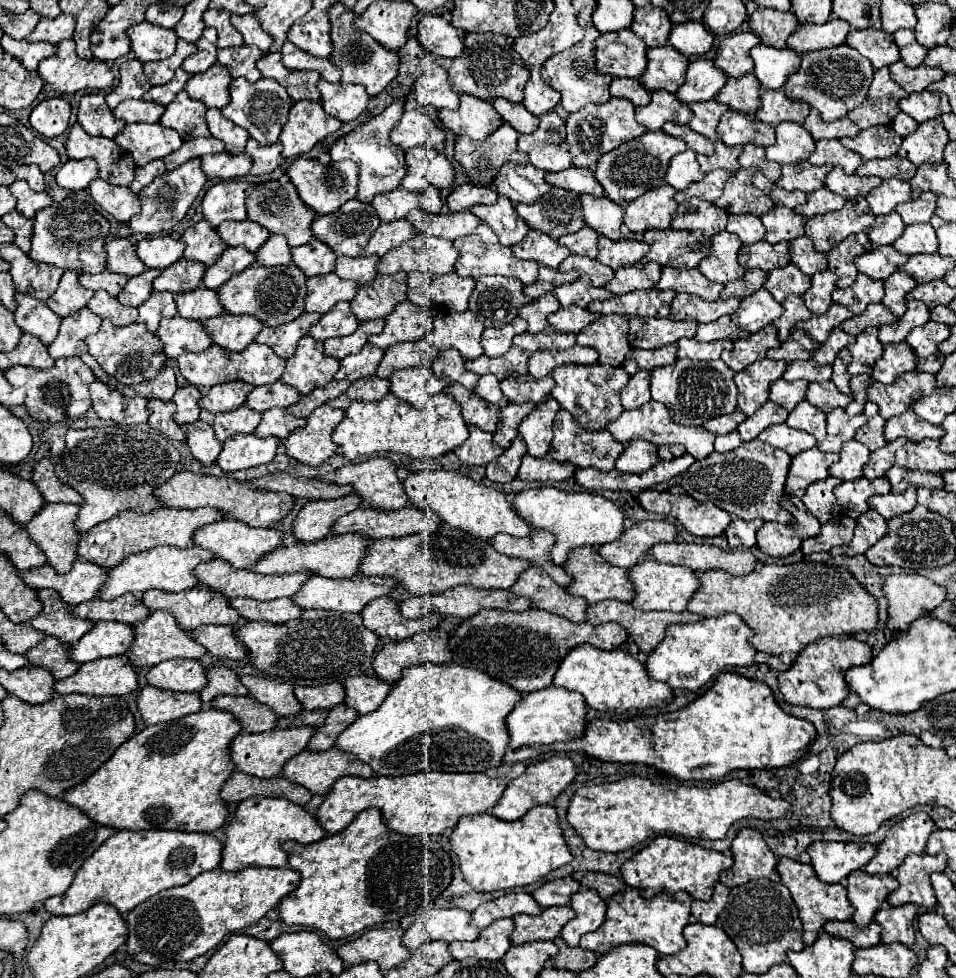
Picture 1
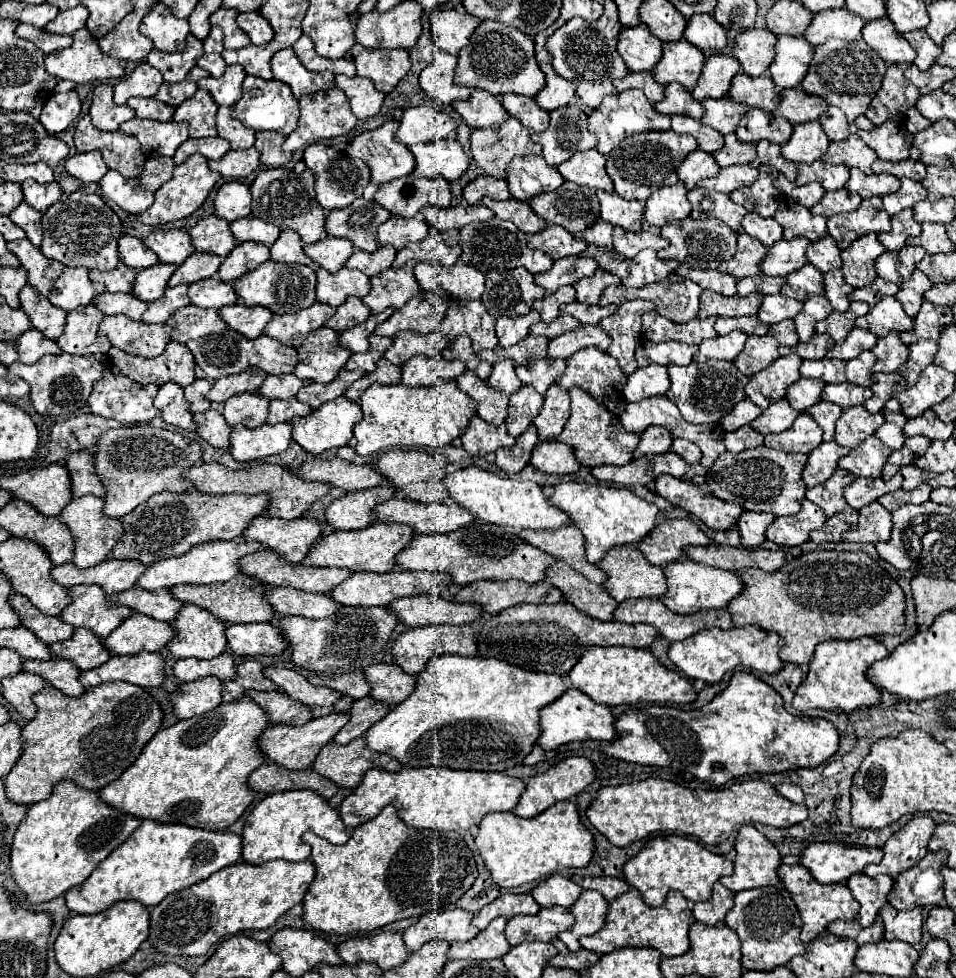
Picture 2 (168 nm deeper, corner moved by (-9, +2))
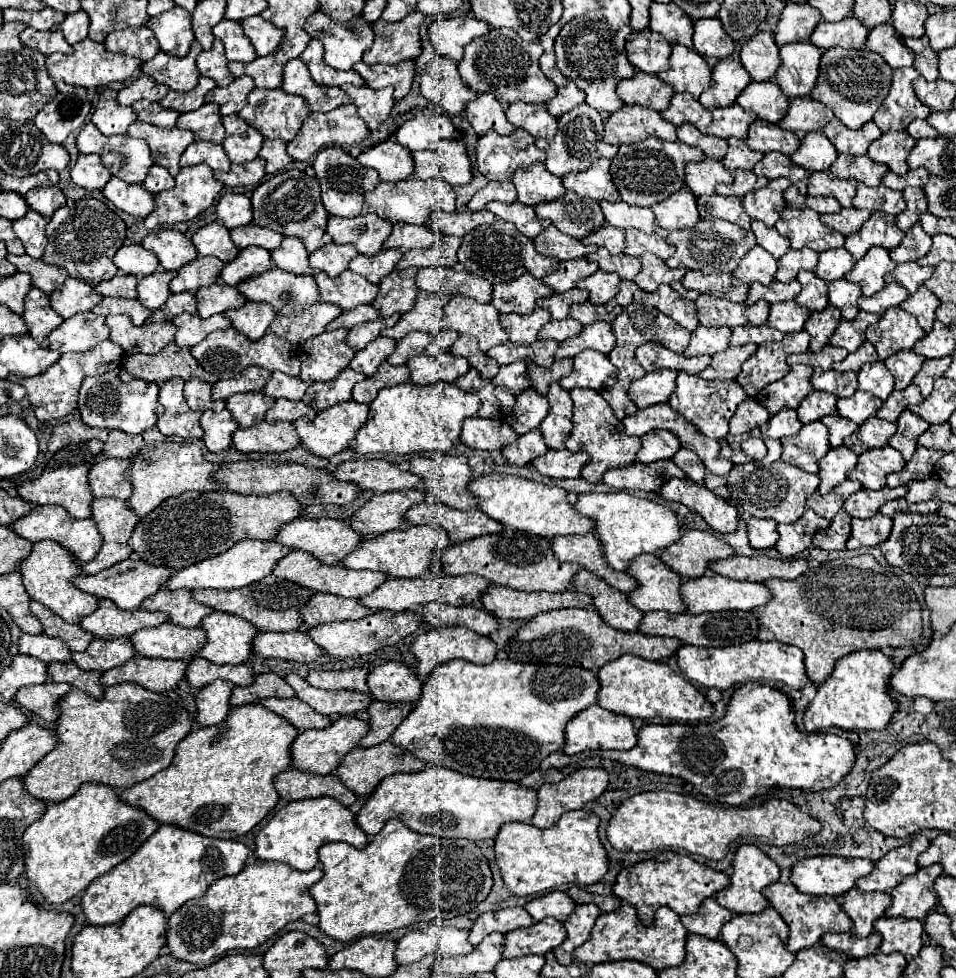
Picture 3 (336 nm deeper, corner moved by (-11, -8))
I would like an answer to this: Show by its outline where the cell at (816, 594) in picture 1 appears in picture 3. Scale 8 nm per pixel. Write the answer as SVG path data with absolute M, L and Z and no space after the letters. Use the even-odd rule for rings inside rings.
M871 555L825 561L813 567L813 571L807 571L807 575L801 575L801 579L769 579L765 581L765 587L771 593L771 601L753 609L753 615L757 615L757 621L761 623L757 639L797 645L805 655L805 673L817 685L831 675L835 661L843 655L859 649L909 647L919 645L921 641L921 609L915 595L889 567L879 565Z

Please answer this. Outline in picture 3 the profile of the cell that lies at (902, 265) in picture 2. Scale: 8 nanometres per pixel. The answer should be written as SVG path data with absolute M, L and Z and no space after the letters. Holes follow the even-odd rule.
M901 263L895 267L895 271L891 271L889 275L885 275L885 281L895 281L899 285L903 285L909 293L915 293L917 287L929 279L933 273L933 267L927 265L927 267L921 267L917 263Z

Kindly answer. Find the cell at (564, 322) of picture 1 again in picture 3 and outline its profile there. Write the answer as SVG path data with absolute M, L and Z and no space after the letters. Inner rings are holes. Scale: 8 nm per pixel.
M585 301L585 303L581 303L581 305L573 305L571 309L569 309L569 317L573 317L573 319L577 319L581 325L591 325L591 323L595 323L595 321L607 321L607 323L611 323L615 317L617 317L617 309L613 309L611 313L603 307L603 305L593 305L593 303L589 303L589 301Z

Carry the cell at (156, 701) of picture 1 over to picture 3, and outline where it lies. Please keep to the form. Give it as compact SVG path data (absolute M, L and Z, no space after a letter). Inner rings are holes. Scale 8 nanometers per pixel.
M217 679L203 689L199 689L195 703L197 703L197 713L195 721L199 727L207 725L217 725L221 723L227 713L229 713L229 697L231 697L231 683Z

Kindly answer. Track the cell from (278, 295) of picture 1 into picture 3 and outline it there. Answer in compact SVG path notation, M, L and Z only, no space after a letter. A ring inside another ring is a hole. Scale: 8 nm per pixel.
M269 269L237 287L247 301L269 303L275 313L301 313L319 301L319 291L311 275L293 275L281 269Z

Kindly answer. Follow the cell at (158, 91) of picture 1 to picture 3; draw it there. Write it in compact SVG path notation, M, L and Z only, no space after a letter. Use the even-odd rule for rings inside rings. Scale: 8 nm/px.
M199 77L199 83L197 83L197 87L193 91L187 91L187 93L169 91L165 95L165 99L161 101L161 105L167 107L167 109L173 109L173 111L179 111L179 113L195 111L195 109L199 109L205 103L205 93L211 91L213 87L215 87L213 79Z

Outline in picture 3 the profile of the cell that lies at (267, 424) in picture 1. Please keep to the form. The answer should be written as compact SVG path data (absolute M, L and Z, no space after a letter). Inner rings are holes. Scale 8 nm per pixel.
M277 399L275 405L269 409L269 413L265 415L267 423L279 423L279 421L293 423L301 417L313 419L315 411L309 405L305 405L303 401L289 401L289 399Z

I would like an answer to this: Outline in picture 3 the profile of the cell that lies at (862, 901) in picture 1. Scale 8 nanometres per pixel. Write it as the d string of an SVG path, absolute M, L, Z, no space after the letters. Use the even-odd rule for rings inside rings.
M857 887L849 889L845 895L839 897L839 903L843 911L853 919L855 935L857 937L869 937L873 933L873 923L883 917L883 913L889 909L889 893L865 893Z

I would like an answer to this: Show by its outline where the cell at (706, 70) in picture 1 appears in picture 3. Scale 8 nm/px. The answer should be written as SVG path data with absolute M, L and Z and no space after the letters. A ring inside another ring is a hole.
M723 59L713 67L711 87L705 93L701 93L699 103L705 109L729 107L735 103L739 93L749 85L749 81L751 77L739 61Z

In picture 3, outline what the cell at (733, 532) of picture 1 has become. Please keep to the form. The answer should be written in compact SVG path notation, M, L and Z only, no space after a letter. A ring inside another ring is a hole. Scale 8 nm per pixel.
M751 517L747 523L747 533L749 533L749 543L753 549L769 549L779 539L777 523L773 519Z

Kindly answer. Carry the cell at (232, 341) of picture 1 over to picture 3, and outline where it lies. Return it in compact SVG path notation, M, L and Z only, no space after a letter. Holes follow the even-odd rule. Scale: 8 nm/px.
M245 303L239 309L229 309L225 317L231 319L231 327L235 331L243 333L249 341L257 341L267 333L275 319L275 311L265 303Z

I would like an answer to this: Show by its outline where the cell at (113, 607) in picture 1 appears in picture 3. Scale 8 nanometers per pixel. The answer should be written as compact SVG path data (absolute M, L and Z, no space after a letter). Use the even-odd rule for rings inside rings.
M159 589L155 595L147 597L141 603L143 611L163 611L169 615L169 621L179 627L197 627L199 621L211 613L209 607L191 599L191 591L167 591Z

